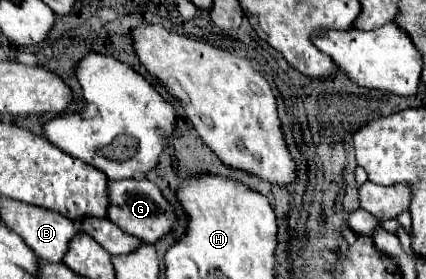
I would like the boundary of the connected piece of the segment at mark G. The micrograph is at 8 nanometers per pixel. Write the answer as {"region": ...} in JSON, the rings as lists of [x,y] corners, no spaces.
{"region":[[[119,180],[119,182],[109,182],[109,208],[107,208],[107,218],[117,224],[123,232],[147,242],[155,244],[161,236],[169,234],[171,228],[175,226],[175,214],[167,200],[163,198],[161,190],[149,182],[149,180]]]}

